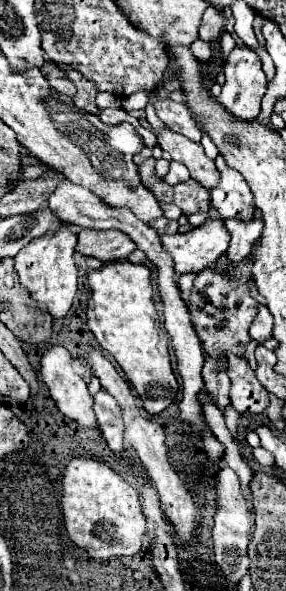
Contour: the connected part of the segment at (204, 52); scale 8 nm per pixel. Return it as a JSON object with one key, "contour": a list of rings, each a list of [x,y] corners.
{"contour":[[[201,39],[193,41],[191,51],[193,51],[193,55],[195,55],[199,61],[203,61],[203,63],[207,63],[207,61],[211,59],[211,45],[209,45],[209,43],[203,43]]]}

